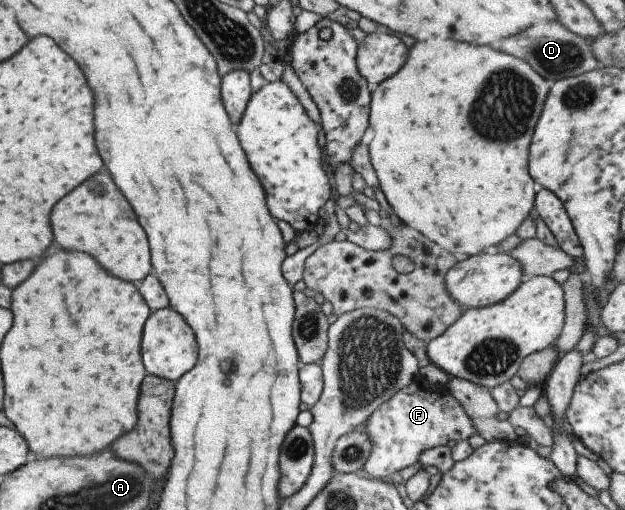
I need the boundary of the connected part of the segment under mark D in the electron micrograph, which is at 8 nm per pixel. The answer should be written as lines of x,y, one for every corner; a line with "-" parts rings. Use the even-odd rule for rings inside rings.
539,21
526,30
520,31
519,36
503,38
499,50
527,62
539,76
543,76
549,82
576,76
597,67
597,62
590,52
589,42
585,42
583,37
566,30
557,21
551,23

